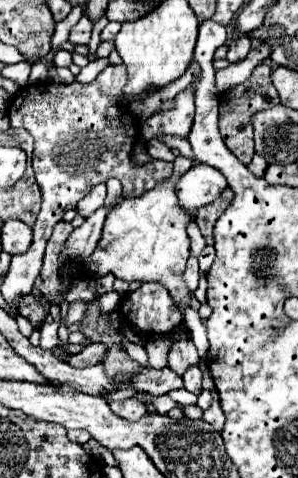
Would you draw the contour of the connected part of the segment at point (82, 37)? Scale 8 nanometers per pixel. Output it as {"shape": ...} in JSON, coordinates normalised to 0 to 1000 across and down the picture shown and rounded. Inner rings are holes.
{"shape":[[[272,36],[265,48],[238,61],[238,73],[232,73],[232,86],[238,90],[258,90],[258,94],[292,94],[299,90],[299,77],[305,77],[305,56],[312,48],[299,44],[299,36]]]}

